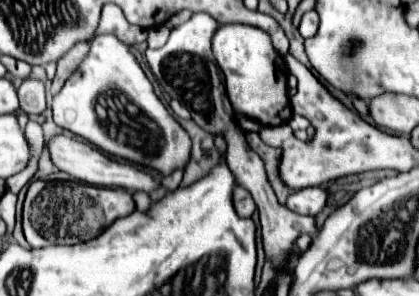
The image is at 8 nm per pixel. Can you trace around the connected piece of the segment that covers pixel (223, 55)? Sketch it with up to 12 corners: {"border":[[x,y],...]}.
{"border":[[224,24],[212,52],[236,114],[290,122],[288,68],[264,30]]}

